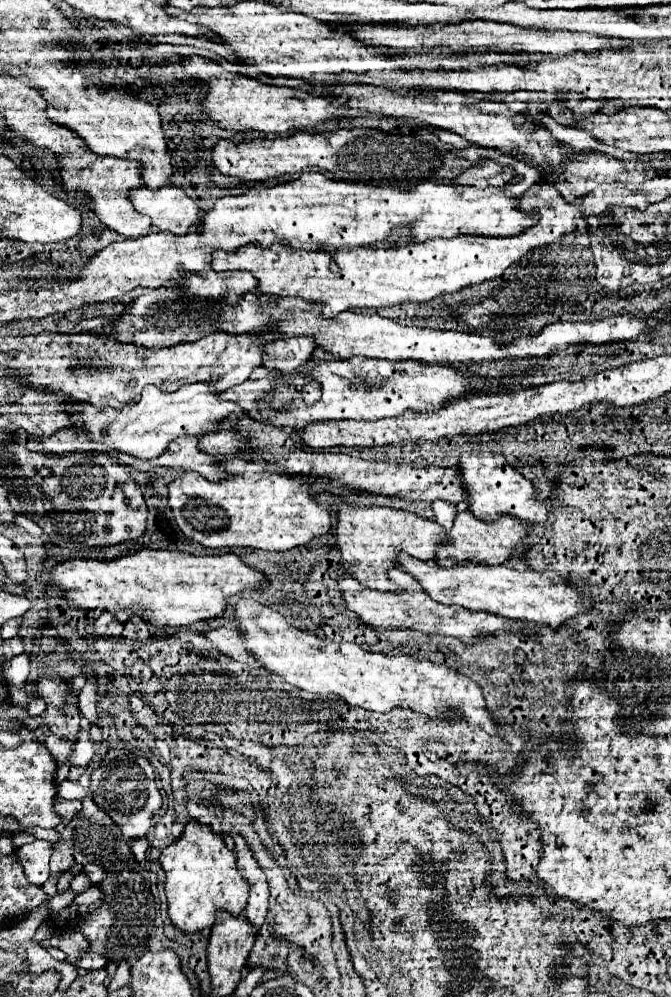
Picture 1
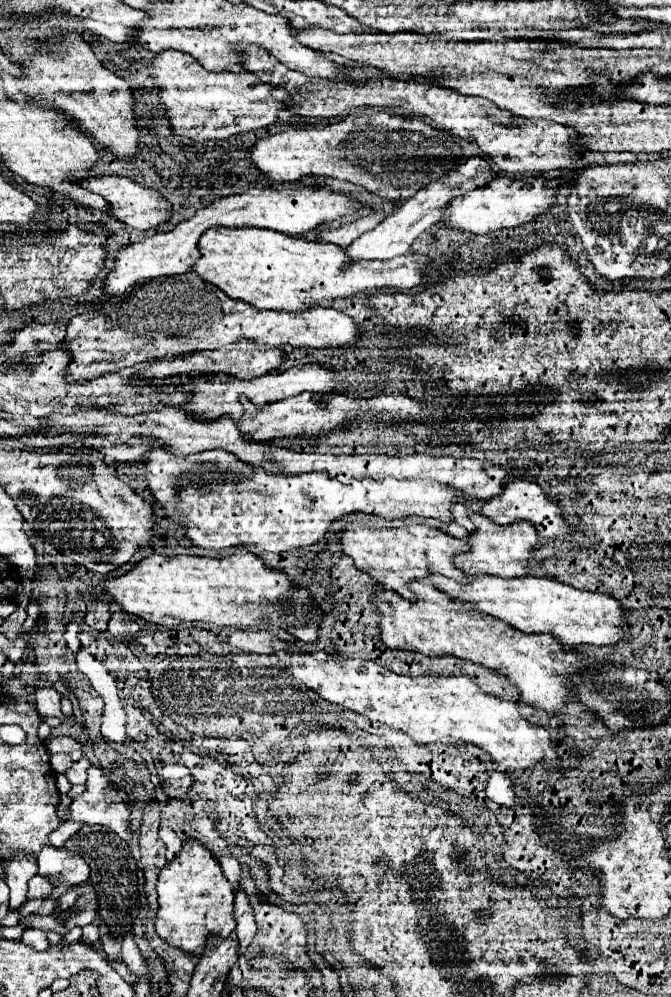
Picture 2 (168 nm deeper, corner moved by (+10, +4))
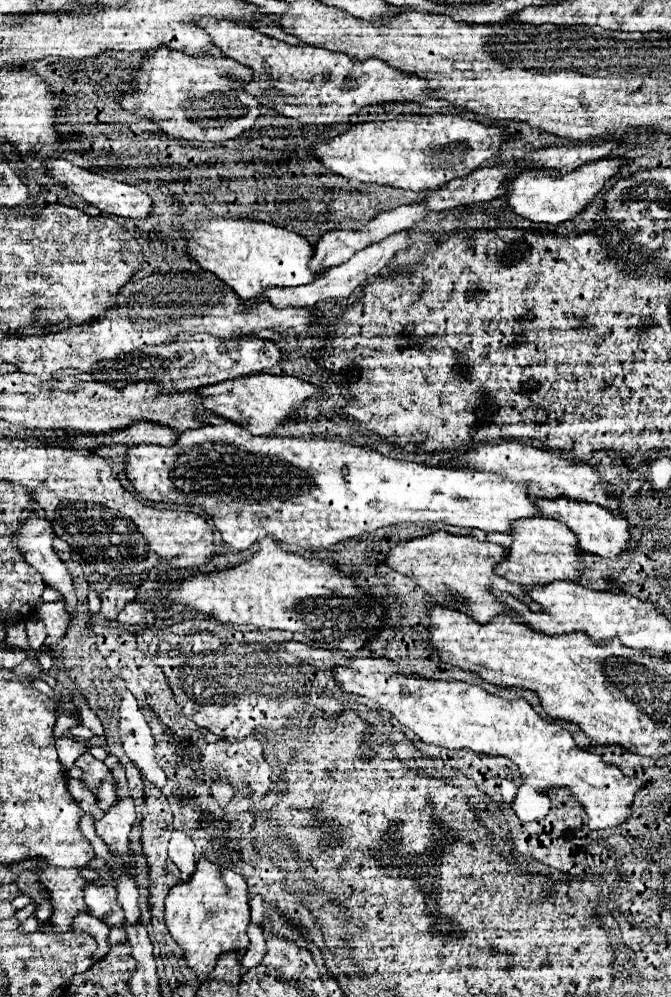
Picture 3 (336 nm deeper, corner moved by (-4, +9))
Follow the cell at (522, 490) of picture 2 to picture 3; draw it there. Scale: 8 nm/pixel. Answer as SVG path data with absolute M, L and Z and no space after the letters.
M564 497L552 499L552 501L538 499L536 505L538 505L538 509L544 517L564 521L578 535L580 549L586 551L586 553L594 553L594 555L600 555L600 557L606 557L606 559L614 559L622 551L628 549L628 543L630 543L632 535L630 535L630 525L622 515L616 515L616 513L612 513L612 511L600 507L600 505L576 503L576 501L568 501Z

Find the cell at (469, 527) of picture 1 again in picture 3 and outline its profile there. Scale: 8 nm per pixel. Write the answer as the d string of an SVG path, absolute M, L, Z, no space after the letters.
M520 519L514 523L512 529L512 549L496 565L496 573L506 577L510 583L518 583L524 587L536 587L536 585L548 585L552 581L564 579L564 581L580 581L582 575L582 559L580 559L580 547L578 537L556 519Z

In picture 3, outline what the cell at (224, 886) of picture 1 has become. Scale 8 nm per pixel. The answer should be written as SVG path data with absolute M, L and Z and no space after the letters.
M202 857L192 879L170 889L164 921L172 939L182 947L186 967L190 967L200 979L208 977L222 953L240 953L248 949L246 927L250 923L250 907L244 877L232 869L208 863Z

